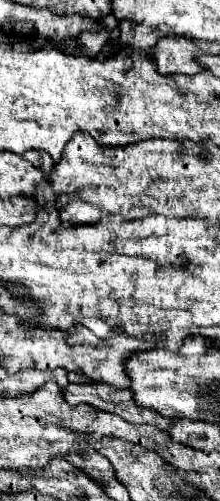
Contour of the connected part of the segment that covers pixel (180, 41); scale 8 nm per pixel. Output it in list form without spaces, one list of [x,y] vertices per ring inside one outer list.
[[[164,38],[164,40],[160,40],[160,44],[152,50],[152,56],[158,64],[158,70],[162,70],[164,74],[196,74],[196,72],[202,72],[204,68],[196,62],[196,54],[199,51],[195,47],[194,41],[198,40],[191,40],[192,46],[190,46],[190,40],[186,40],[186,38]]]

